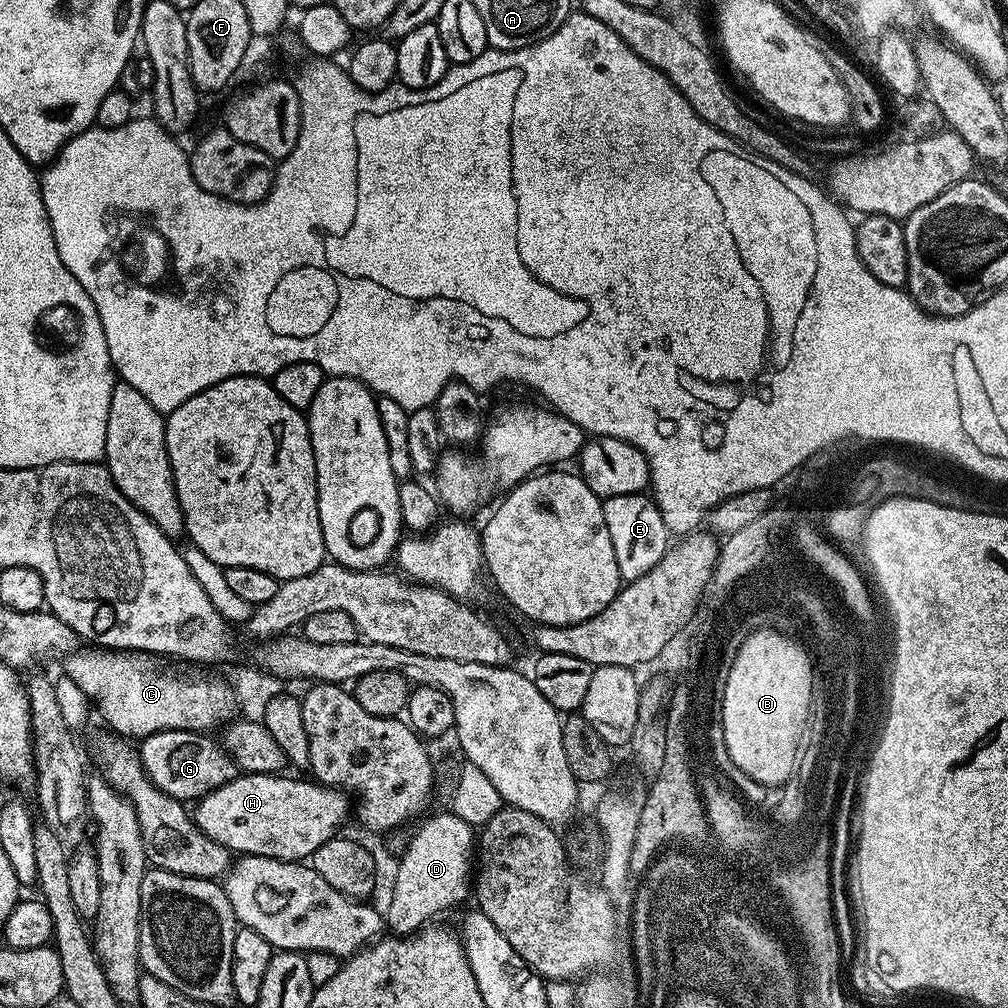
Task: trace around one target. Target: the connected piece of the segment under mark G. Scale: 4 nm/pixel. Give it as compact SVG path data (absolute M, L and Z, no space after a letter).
M156 732L153 736L143 737L141 744L144 745L139 745L138 758L143 761L148 777L160 787L160 791L170 794L181 802L189 802L188 800L196 802L226 786L238 776L236 770L238 764L231 752L223 743L215 744L210 737L211 735L203 732Z

